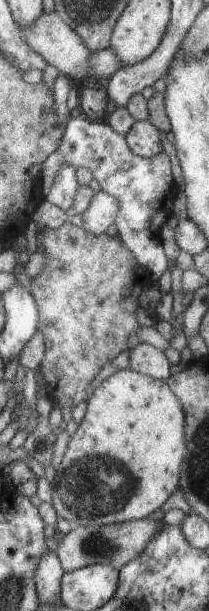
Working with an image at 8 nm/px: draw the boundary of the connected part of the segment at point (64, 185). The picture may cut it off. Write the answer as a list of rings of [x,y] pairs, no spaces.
[[[61,165],[57,168],[58,173],[52,177],[52,184],[48,197],[44,199],[61,207],[64,211],[74,205],[74,196],[81,185],[76,177],[76,169],[73,165]]]

